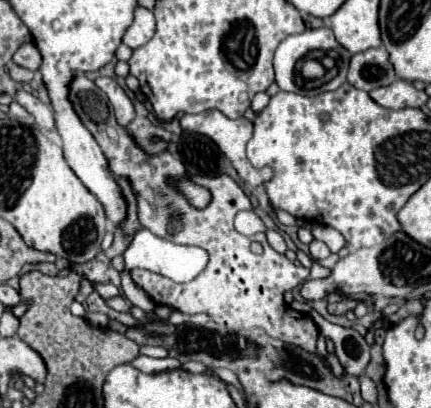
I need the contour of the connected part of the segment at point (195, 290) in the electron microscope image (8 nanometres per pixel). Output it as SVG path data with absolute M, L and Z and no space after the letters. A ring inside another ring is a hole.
M77 74L71 82L71 94L69 94L73 108L81 116L81 122L87 126L87 130L95 136L97 144L101 146L109 168L115 178L127 178L133 186L133 192L137 196L137 216L141 226L149 228L153 234L171 240L175 244L195 244L209 252L209 268L203 272L197 280L187 284L165 284L165 282L149 282L147 272L131 272L133 282L143 288L155 304L169 304L177 308L183 314L209 314L217 324L229 326L231 330L245 328L263 328L269 336L279 338L287 344L301 346L307 352L317 352L315 342L319 336L319 330L315 322L307 314L293 312L285 300L283 294L287 290L295 290L301 286L309 270L303 266L295 266L289 262L283 254L275 252L265 234L255 236L243 236L233 228L233 218L239 210L249 210L251 202L245 191L253 191L253 186L239 188L237 180L231 174L220 174L217 176L200 175L200 184L208 188L212 193L212 200L205 208L195 208L187 202L187 198L173 188L173 182L183 178L187 174L185 165L181 158L177 158L171 152L161 154L147 154L141 150L133 136L117 124L113 106L105 92L101 92L95 82L91 82L85 74ZM244 191L244 192L243 192ZM251 244L251 252L249 250ZM261 244L265 248L265 256L261 254Z

